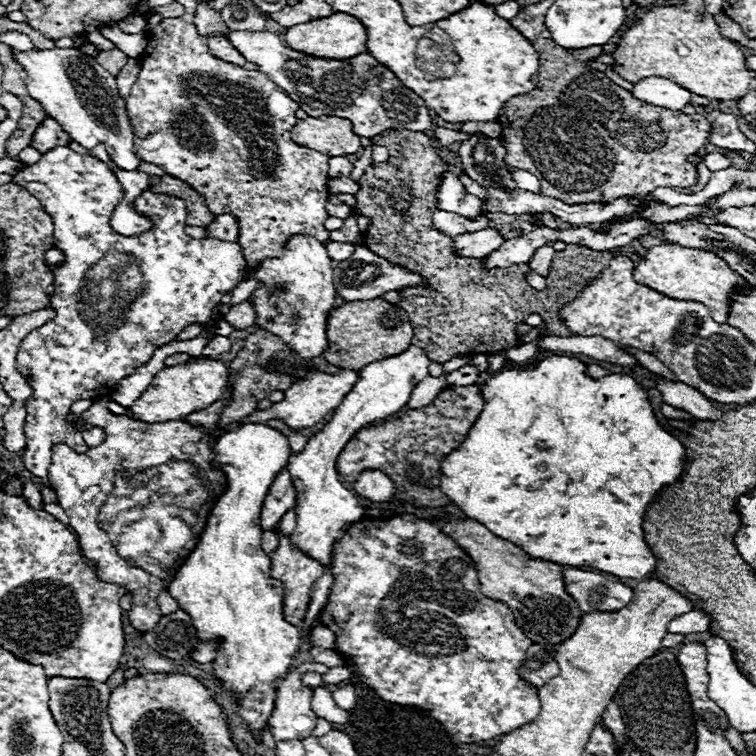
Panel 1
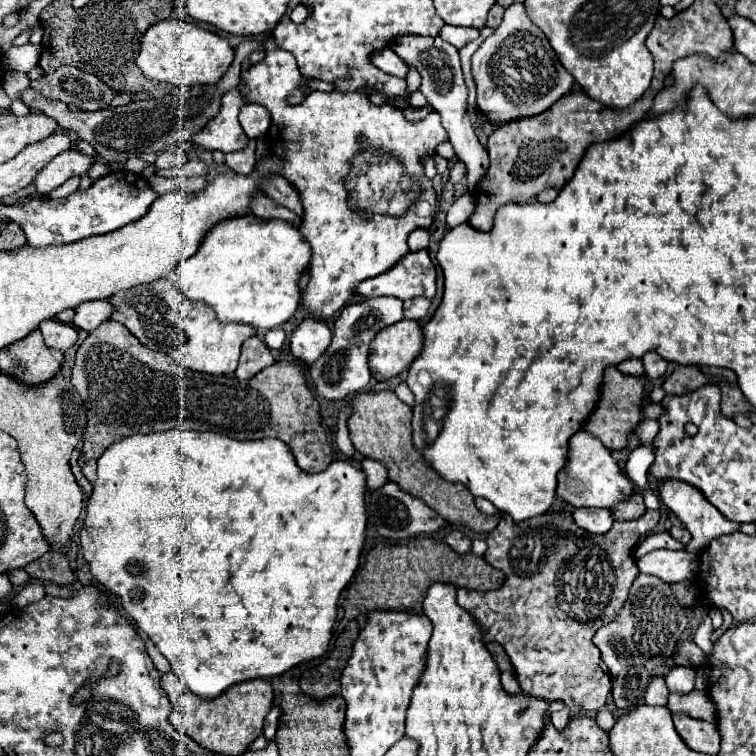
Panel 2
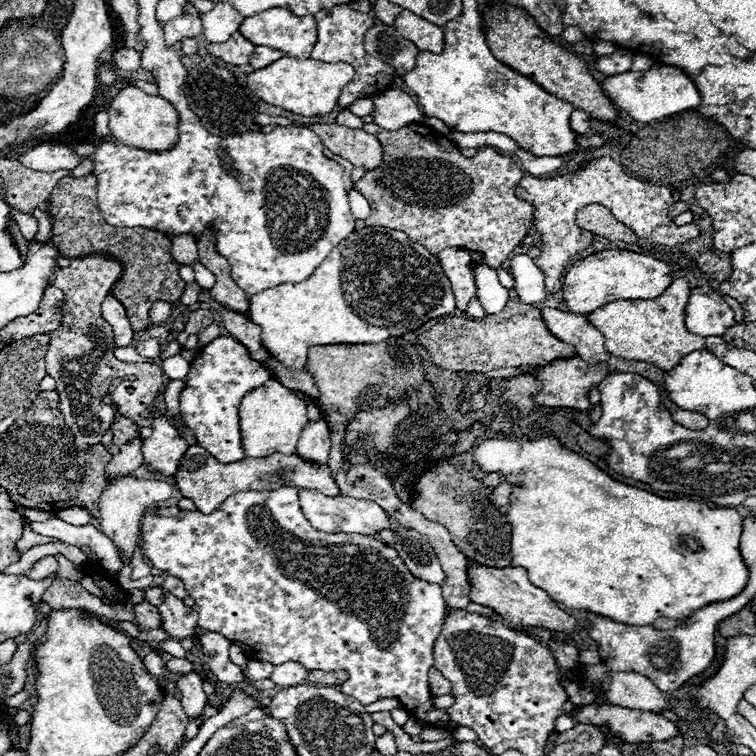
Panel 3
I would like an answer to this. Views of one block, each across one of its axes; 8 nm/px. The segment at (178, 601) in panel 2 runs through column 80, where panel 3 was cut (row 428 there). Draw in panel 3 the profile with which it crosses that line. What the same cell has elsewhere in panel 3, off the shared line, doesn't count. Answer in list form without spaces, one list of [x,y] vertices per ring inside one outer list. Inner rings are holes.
[[[532,428],[532,432],[536,434],[534,438],[526,436],[526,434],[516,434],[516,436],[496,436],[496,438],[488,438],[484,442],[480,442],[474,448],[472,460],[484,470],[484,472],[500,472],[504,474],[506,482],[512,484],[512,494],[510,494],[510,504],[508,504],[508,512],[506,512],[506,520],[512,524],[512,542],[510,542],[510,554],[512,554],[512,566],[522,566],[528,570],[528,578],[530,582],[534,582],[538,588],[550,592],[550,596],[568,606],[568,608],[580,608],[580,610],[588,610],[594,612],[598,616],[610,618],[614,622],[620,624],[630,624],[630,626],[648,626],[652,624],[656,618],[666,616],[672,620],[680,620],[680,618],[688,618],[694,610],[712,604],[712,602],[722,602],[728,600],[736,594],[740,594],[748,582],[748,570],[742,562],[740,556],[740,534],[742,534],[742,516],[736,512],[734,508],[713,508],[706,506],[706,503],[696,502],[687,499],[668,499],[660,498],[656,494],[650,494],[646,490],[622,484],[618,480],[612,480],[606,472],[602,472],[598,466],[594,466],[590,460],[586,460],[584,456],[580,456],[574,450],[564,448],[564,444],[554,436],[552,430],[546,428]]]

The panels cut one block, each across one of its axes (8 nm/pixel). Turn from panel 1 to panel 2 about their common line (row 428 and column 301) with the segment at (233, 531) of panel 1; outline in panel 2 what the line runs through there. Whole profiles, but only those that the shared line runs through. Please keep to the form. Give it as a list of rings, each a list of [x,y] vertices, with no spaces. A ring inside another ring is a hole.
[[[244,212],[234,218],[226,218],[224,222],[218,222],[214,228],[210,228],[202,238],[202,246],[198,246],[196,254],[180,262],[170,272],[168,280],[178,284],[190,300],[202,300],[212,306],[220,320],[250,324],[264,332],[282,326],[294,316],[300,304],[298,280],[302,272],[308,270],[308,266],[310,246],[302,238],[298,226],[286,220],[260,220],[252,212]]]

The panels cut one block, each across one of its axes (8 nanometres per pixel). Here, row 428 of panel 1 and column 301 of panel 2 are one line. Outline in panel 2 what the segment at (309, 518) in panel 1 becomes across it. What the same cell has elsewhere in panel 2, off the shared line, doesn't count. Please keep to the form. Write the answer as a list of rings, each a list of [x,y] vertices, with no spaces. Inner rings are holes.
[[[304,318],[290,336],[290,352],[296,360],[302,360],[304,364],[316,362],[324,350],[330,346],[332,330],[328,322],[322,322],[318,318]]]

